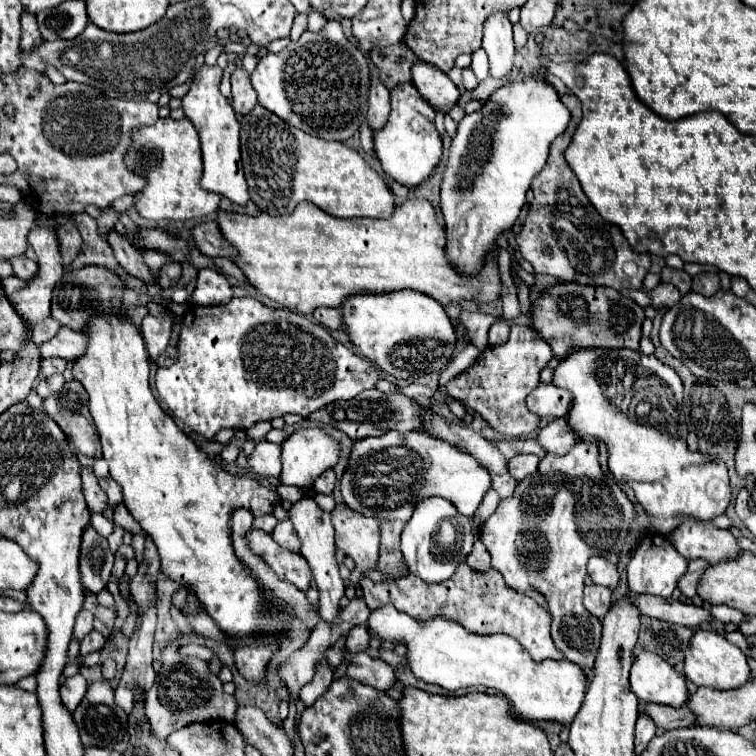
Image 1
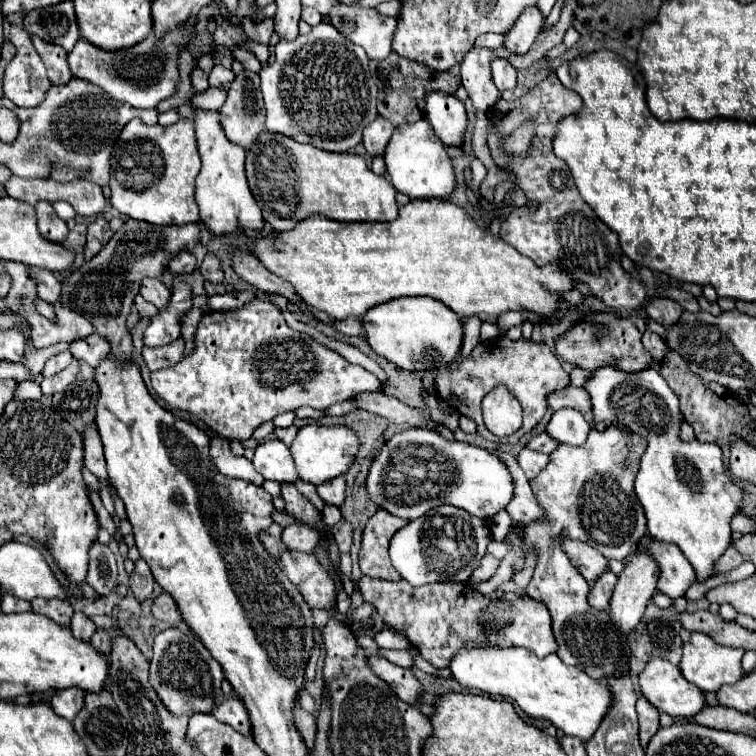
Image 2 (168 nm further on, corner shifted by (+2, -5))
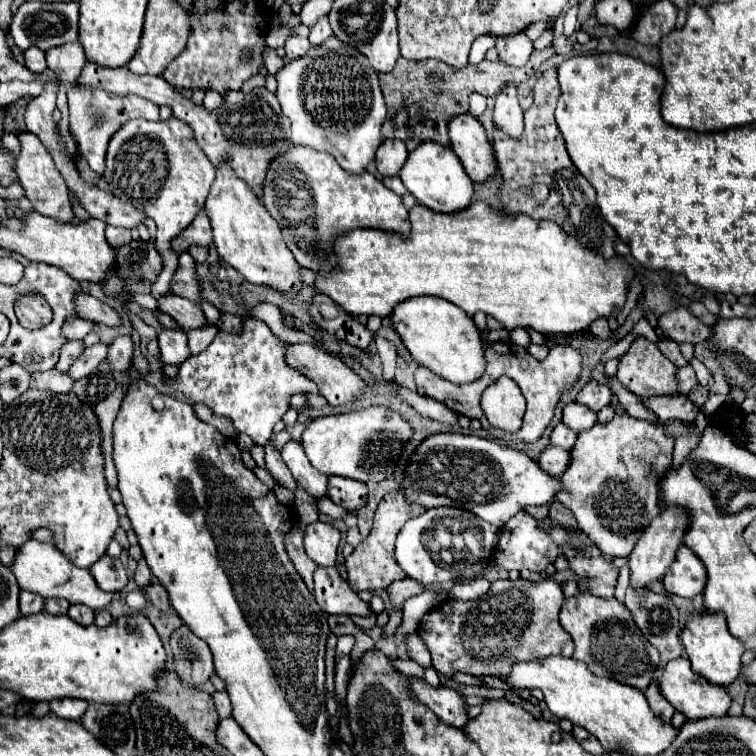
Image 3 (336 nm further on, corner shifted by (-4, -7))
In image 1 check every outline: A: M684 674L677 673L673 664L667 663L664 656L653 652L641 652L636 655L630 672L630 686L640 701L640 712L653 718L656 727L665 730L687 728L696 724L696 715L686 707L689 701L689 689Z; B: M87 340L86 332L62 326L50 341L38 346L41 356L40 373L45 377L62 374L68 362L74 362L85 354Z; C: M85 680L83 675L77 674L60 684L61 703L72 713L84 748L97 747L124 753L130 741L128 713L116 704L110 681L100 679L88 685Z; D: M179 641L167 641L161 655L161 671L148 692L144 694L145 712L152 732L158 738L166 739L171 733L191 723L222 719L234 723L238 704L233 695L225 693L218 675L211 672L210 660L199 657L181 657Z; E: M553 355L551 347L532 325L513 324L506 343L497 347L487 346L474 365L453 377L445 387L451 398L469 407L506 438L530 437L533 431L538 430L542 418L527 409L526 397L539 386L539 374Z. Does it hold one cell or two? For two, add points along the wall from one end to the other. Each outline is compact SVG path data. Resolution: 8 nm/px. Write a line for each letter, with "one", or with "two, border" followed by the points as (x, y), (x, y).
A: two, border (640, 704), (654, 702), (675, 707), (685, 706)
B: two, border (41, 358), (58, 356), (68, 361)
C: two, border (88, 685), (82, 699), (72, 713)
D: one
E: one

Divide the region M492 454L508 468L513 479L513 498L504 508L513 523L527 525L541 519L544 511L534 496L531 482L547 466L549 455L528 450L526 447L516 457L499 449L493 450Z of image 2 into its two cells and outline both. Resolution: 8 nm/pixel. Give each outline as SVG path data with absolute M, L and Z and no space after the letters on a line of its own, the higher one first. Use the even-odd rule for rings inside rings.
M525 447L516 456L516 460L525 476L532 482L533 478L538 476L545 469L547 463L549 463L549 455L528 450Z
M493 450L492 454L501 460L503 465L508 468L510 476L513 479L513 498L508 502L504 510L508 512L513 523L527 525L538 521L543 516L543 508L534 496L531 481L525 476L520 465L517 463L515 455L511 455L502 450Z

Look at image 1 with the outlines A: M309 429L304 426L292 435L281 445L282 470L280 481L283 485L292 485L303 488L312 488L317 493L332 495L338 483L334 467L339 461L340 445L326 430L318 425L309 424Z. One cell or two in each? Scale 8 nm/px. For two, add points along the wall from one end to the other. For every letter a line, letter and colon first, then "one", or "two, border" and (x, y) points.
A: two, border (333, 469), (325, 470), (314, 481), (312, 488)

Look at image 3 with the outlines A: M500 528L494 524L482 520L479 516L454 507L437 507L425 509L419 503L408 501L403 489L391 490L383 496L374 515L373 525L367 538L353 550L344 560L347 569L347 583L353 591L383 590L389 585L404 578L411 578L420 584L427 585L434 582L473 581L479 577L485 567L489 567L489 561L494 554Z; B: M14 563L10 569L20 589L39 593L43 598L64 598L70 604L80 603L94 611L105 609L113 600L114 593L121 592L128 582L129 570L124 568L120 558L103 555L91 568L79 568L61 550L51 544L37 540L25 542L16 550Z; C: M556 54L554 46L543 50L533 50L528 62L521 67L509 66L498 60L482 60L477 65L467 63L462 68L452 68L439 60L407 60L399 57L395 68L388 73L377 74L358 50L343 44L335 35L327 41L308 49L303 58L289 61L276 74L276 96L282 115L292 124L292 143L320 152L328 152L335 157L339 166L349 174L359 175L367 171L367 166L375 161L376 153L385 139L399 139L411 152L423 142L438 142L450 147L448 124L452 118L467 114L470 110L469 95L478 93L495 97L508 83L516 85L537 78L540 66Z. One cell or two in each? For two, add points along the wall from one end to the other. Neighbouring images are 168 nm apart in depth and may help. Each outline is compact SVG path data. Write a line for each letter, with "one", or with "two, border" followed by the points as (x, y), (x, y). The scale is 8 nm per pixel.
A: two, border (426, 509), (418, 515), (411, 517), (400, 528), (395, 537), (394, 558), (408, 576)
B: two, border (88, 568), (97, 585), (113, 593)
C: two, border (378, 74), (379, 89), (386, 108), (386, 115), (381, 124), (381, 134), (385, 138)

